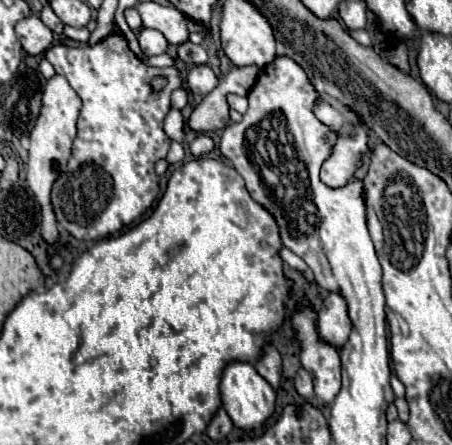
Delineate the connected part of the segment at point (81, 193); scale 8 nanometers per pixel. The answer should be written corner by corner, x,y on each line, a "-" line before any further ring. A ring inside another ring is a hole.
108,36
102,42
90,46
70,47
56,43
46,50
46,60
54,70
68,80
68,84
82,98
82,110
78,116
78,136
74,140
72,158
66,172
56,180
52,188
52,204
58,224
78,240
98,240
120,232
138,220
156,200
159,178
154,170
156,160
166,158
170,138
162,130
162,120
170,110
170,94
180,88
182,78
176,68
150,68
136,58
128,48
124,36
-
164,76
168,84
164,90
152,90
152,78

